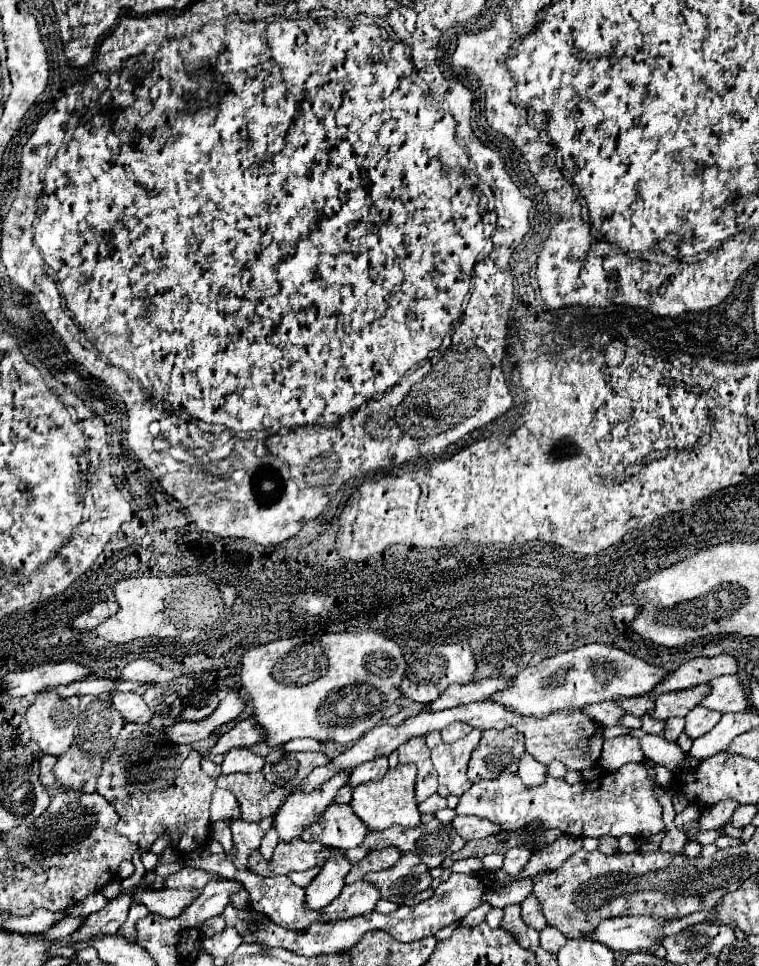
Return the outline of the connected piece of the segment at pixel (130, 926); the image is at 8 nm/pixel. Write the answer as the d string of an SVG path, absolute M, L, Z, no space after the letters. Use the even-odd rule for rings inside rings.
M130 912L130 918L124 922L124 926L122 926L122 928L118 928L116 936L126 938L126 940L130 940L130 942L134 942L134 940L136 940L136 926L134 926L134 924L136 924L136 922L132 920L132 912Z

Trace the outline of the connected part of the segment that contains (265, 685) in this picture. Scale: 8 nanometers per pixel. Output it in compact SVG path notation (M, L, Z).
M378 632L356 634L322 634L322 636L294 636L274 640L252 648L242 658L240 682L246 690L246 700L252 704L252 722L264 732L264 742L276 748L298 738L312 738L318 742L338 742L342 746L360 740L380 720L388 704L394 704L402 694L396 686L402 682L406 662L400 646Z

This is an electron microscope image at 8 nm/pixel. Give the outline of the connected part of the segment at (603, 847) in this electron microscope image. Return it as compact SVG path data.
M614 836L598 838L598 852L602 852L602 854L614 854L614 852L618 852L618 840Z

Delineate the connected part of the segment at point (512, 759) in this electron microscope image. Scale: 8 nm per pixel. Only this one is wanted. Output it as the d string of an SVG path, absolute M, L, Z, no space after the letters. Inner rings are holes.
M516 728L484 730L470 758L468 778L480 782L494 780L500 774L514 774L524 752L524 736Z

